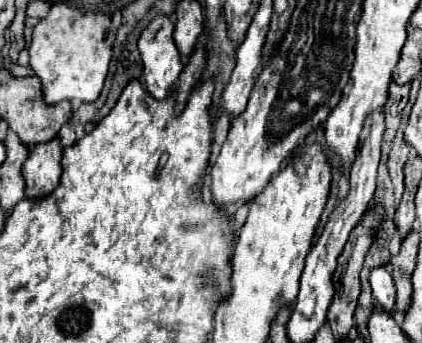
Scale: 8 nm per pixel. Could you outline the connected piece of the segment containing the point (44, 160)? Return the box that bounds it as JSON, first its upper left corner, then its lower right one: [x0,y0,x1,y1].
[22,137,62,199]

